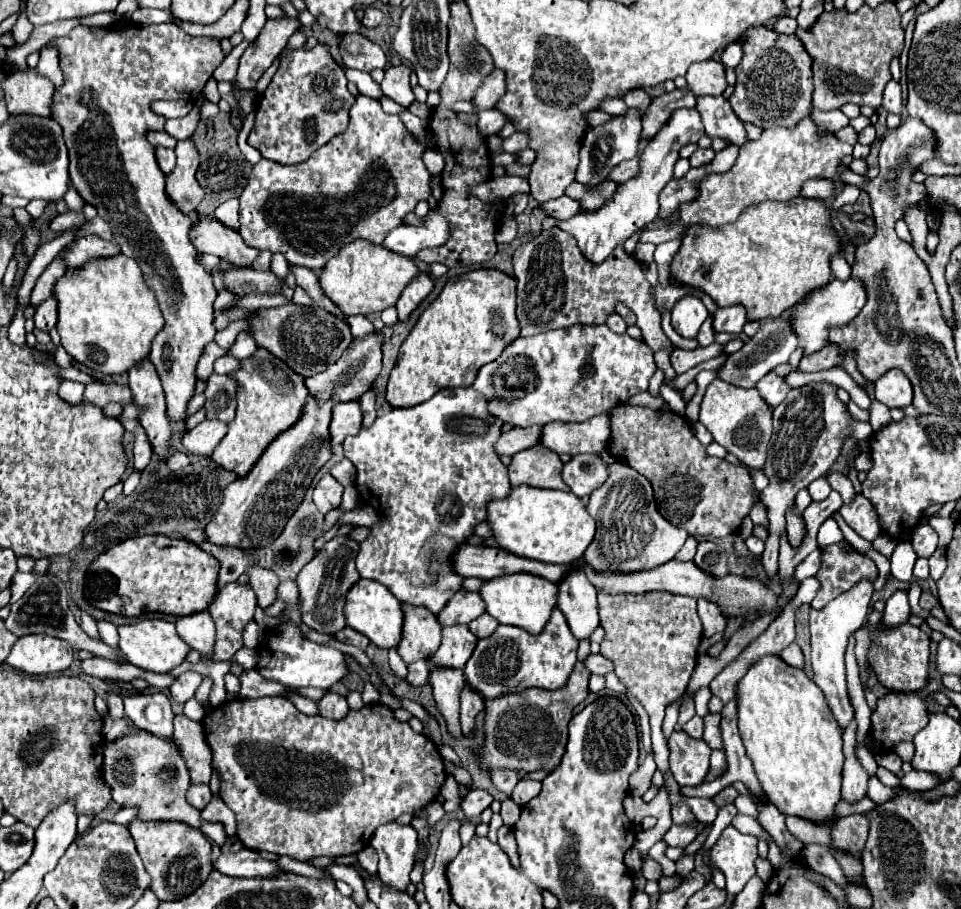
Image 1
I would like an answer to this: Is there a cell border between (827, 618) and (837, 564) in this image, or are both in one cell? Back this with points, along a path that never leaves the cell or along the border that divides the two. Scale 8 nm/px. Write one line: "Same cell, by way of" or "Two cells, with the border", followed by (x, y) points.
Two cells, with the border (811, 608), (822, 610), (828, 603), (837, 599), (844, 591), (848, 591), (852, 585), (859, 583), (862, 579), (869, 579), (873, 582)

